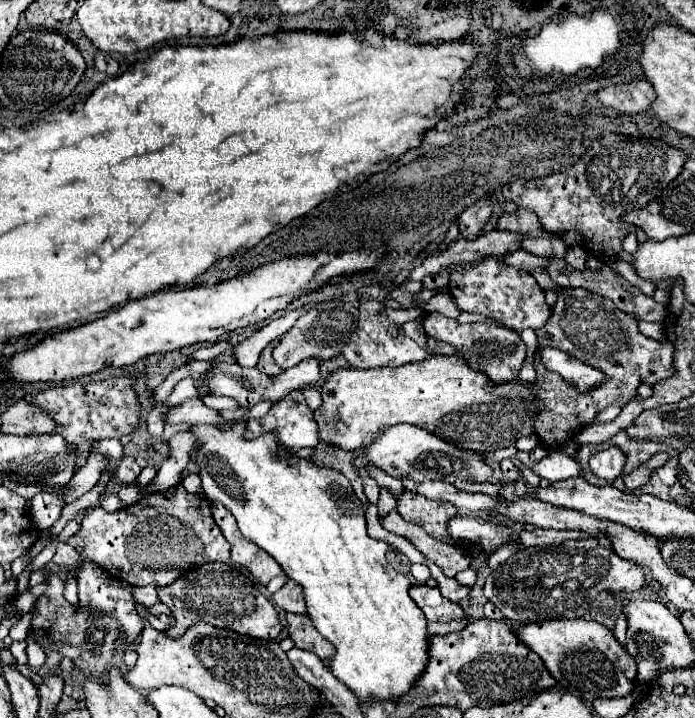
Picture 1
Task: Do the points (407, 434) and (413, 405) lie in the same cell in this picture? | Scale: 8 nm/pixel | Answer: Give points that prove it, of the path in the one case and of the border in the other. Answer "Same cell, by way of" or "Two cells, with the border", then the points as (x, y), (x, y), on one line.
Two cells, with the border (354, 452), (360, 451), (364, 446), (371, 444), (386, 428), (406, 423), (423, 428), (429, 433), (435, 434), (444, 442), (459, 449), (485, 454)

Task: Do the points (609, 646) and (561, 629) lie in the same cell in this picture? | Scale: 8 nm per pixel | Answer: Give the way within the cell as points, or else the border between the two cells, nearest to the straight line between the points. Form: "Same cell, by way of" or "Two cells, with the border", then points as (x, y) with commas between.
Same cell, by way of (597, 635)

